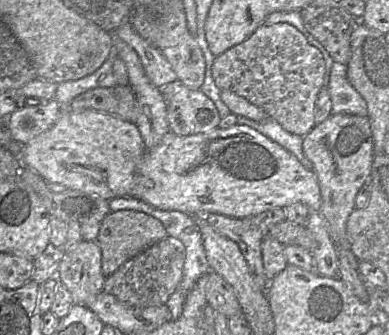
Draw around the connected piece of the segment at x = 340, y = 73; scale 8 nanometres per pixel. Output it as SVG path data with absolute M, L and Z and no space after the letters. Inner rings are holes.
M333 62L328 90L332 102L331 114L351 114L366 117L367 104L347 79L347 66Z

